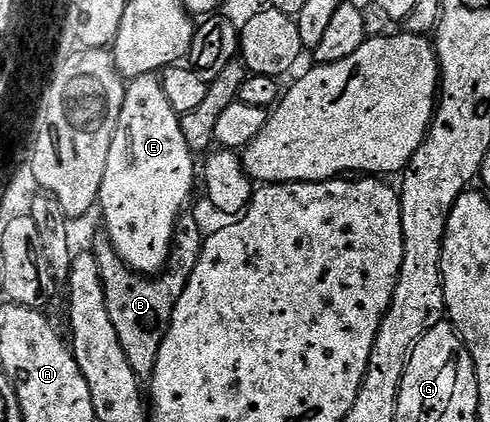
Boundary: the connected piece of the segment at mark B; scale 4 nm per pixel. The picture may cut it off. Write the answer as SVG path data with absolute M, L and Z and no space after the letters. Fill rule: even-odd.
M187 210L180 214L174 231L174 244L170 247L169 265L165 271L153 278L133 272L122 261L120 254L116 254L116 246L112 246L112 238L105 230L98 230L94 236L92 254L100 266L108 314L112 318L112 326L116 326L116 338L120 338L120 346L124 346L124 354L128 354L128 366L132 366L132 370L140 378L154 375L154 363L172 322L174 307L180 294L186 289L192 270L196 270L196 262L202 253L204 231L202 232L192 212Z

